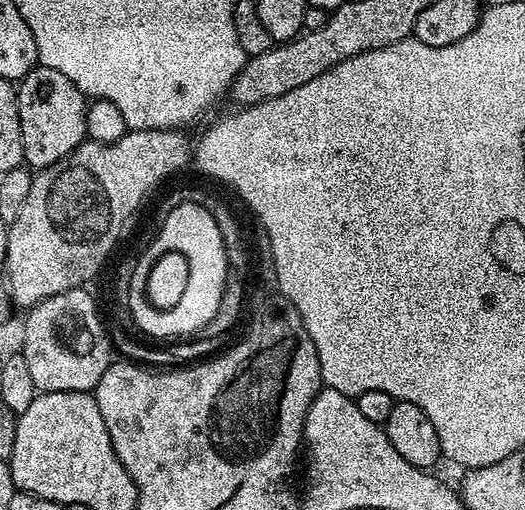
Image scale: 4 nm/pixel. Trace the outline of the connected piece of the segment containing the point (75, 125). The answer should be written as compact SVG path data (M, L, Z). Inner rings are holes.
M35 66L17 85L20 134L24 134L24 161L31 169L41 170L63 160L86 135L87 97L60 70Z

